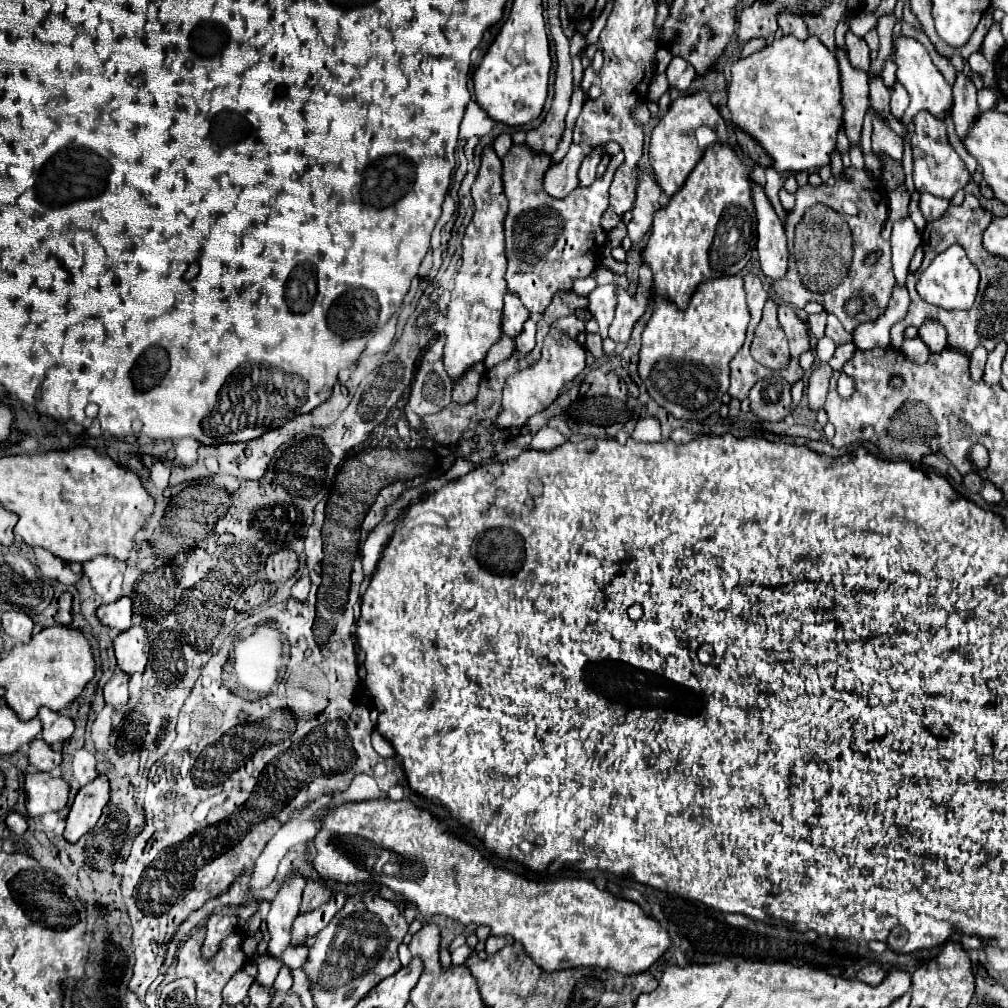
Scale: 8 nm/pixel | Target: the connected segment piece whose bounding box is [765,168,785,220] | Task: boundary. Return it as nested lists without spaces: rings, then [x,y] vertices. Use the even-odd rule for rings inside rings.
[[[767,168],[767,172],[765,172],[765,178],[767,178],[767,182],[765,182],[765,192],[767,192],[767,196],[769,196],[771,204],[773,204],[773,208],[779,212],[781,220],[785,220],[785,212],[783,212],[783,206],[781,206],[781,202],[779,202],[779,196],[777,196],[777,192],[783,188],[783,182],[785,182],[785,178],[783,178],[779,172],[775,172],[773,168]]]

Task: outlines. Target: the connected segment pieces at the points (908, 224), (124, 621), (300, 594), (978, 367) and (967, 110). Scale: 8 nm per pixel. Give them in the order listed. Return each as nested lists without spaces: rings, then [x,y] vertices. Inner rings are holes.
[[[907,218],[901,222],[893,224],[893,234],[891,234],[891,250],[893,250],[893,274],[897,278],[899,286],[907,284],[909,276],[909,262],[921,244],[921,238],[917,234],[915,224]]]
[[[123,596],[119,598],[117,602],[113,604],[105,604],[105,606],[99,606],[97,610],[97,618],[103,626],[107,628],[113,628],[113,630],[119,630],[119,632],[125,632],[131,628],[131,598]]]
[[[301,576],[299,578],[299,582],[295,582],[293,584],[293,588],[291,588],[291,594],[293,594],[293,598],[297,598],[297,600],[305,600],[307,598],[307,594],[309,594],[309,586],[311,586],[311,582],[309,582],[309,576]]]
[[[975,348],[975,352],[971,354],[971,378],[973,380],[981,380],[983,378],[985,362],[987,362],[987,350]]]
[[[957,72],[955,84],[953,84],[953,122],[955,122],[955,130],[959,134],[959,138],[965,136],[967,128],[971,126],[971,120],[975,120],[975,116],[979,114],[977,108],[977,88],[971,82],[969,76],[965,76],[963,72]]]

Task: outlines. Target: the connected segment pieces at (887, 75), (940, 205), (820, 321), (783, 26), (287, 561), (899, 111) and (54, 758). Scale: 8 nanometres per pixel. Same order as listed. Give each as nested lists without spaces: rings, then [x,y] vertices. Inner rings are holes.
[[[893,50],[885,62],[884,69],[881,73],[883,82],[888,90],[892,90],[893,85],[896,83],[897,66],[893,62]]]
[[[923,194],[919,200],[919,210],[925,216],[925,220],[939,220],[949,208],[949,200],[931,196],[931,194]]]
[[[821,312],[821,314],[807,314],[807,330],[815,336],[815,338],[821,338],[823,336],[823,330],[825,330],[825,322],[827,322],[827,312]]]
[[[781,10],[777,22],[779,22],[779,30],[781,30],[783,34],[793,34],[793,36],[797,36],[799,40],[805,40],[805,38],[809,36],[803,18],[797,16],[797,14],[791,12],[791,10]]]
[[[281,550],[267,558],[265,574],[269,582],[287,582],[297,570],[297,554],[293,550]]]
[[[897,82],[891,92],[891,114],[901,118],[905,110],[907,110],[907,90]]]
[[[37,738],[29,744],[27,758],[29,758],[29,766],[33,766],[39,772],[49,772],[61,764],[61,754],[53,750],[47,742]]]

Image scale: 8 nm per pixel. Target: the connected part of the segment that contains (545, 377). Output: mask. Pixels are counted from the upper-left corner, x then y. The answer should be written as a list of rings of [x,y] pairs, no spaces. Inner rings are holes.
[[[561,332],[559,338],[553,338],[551,334],[545,336],[545,346],[541,350],[541,358],[511,374],[503,388],[503,406],[497,418],[497,424],[501,428],[521,428],[533,414],[545,410],[559,394],[561,390],[583,372],[585,368],[585,346],[571,338],[567,332]]]

